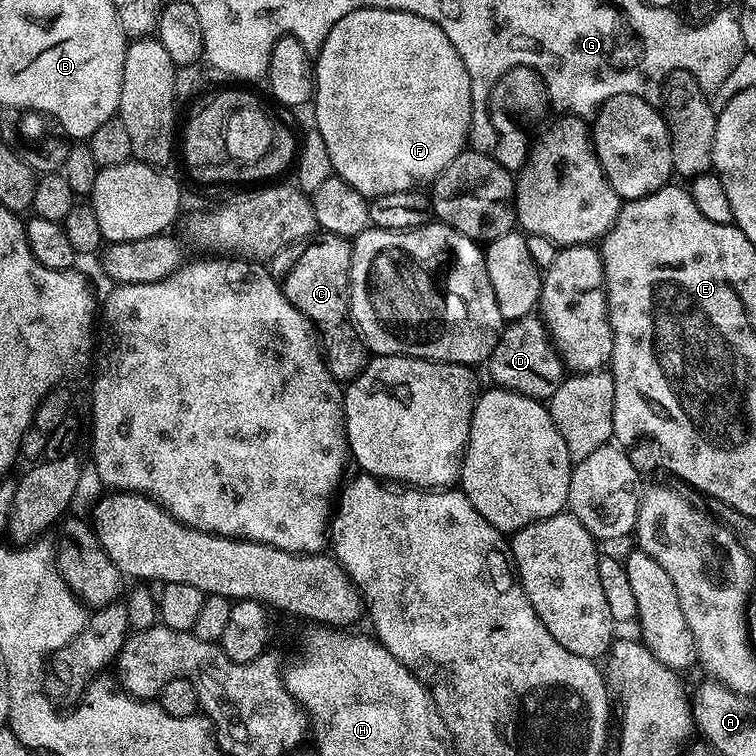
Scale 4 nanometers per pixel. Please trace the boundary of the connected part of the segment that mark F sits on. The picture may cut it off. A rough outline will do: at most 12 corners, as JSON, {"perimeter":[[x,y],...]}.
{"perimeter":[[354,10],[315,57],[315,131],[371,198],[465,151],[439,24]]}

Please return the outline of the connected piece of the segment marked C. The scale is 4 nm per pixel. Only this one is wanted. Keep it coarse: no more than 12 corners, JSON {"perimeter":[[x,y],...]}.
{"perimeter":[[321,231],[282,276],[324,363],[351,382],[366,363],[350,319],[352,240]]}

